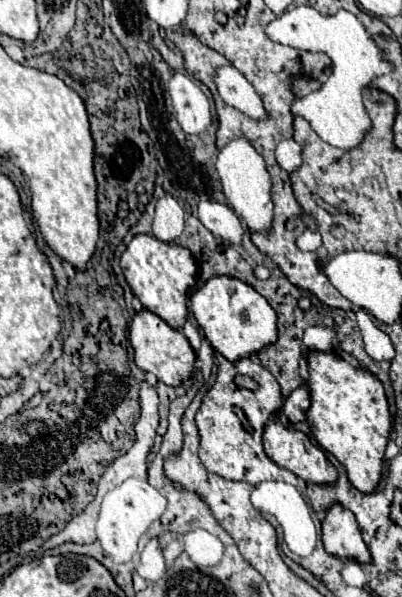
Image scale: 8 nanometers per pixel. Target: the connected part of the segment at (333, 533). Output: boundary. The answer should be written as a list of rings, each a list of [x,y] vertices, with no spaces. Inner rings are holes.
[[[334,503],[322,519],[324,549],[340,559],[352,557],[360,563],[370,563],[370,551],[360,535],[360,527],[352,517],[352,511]]]

